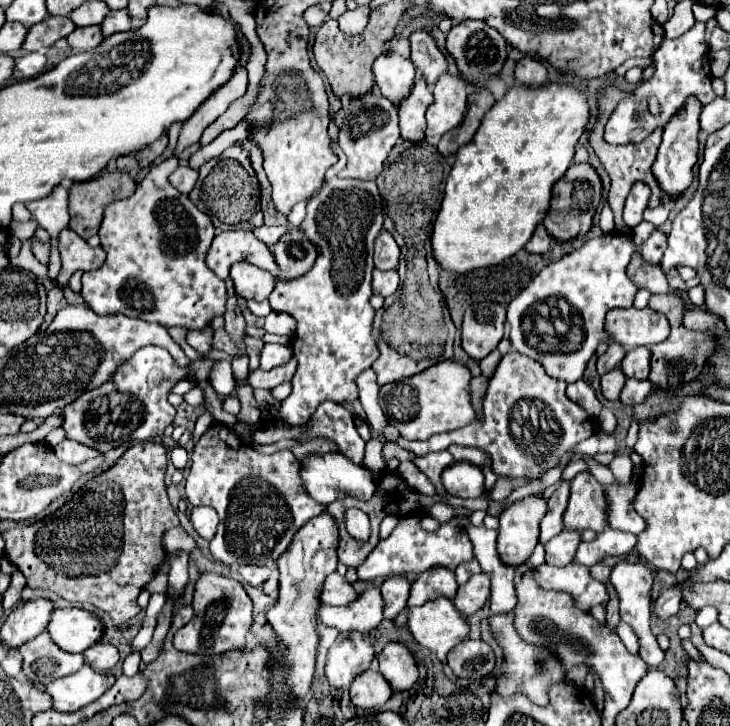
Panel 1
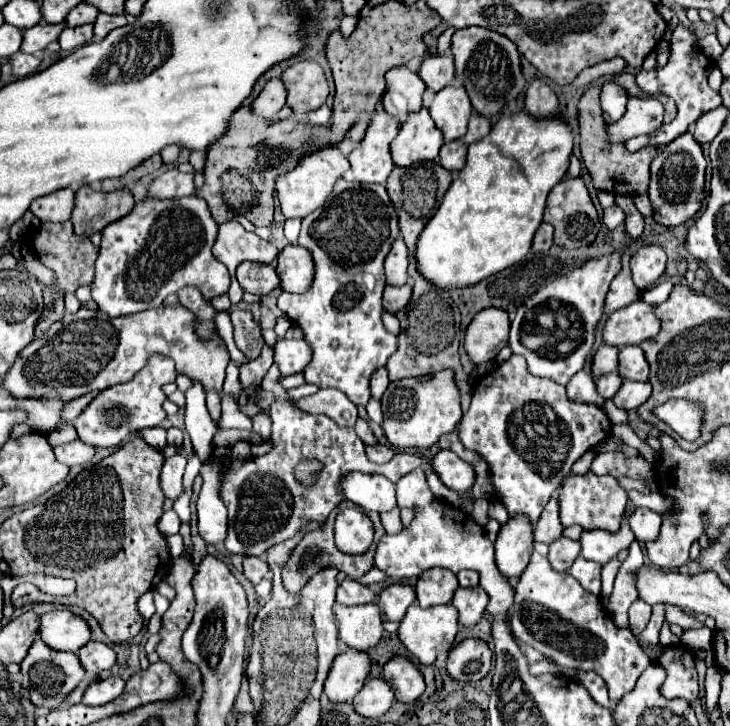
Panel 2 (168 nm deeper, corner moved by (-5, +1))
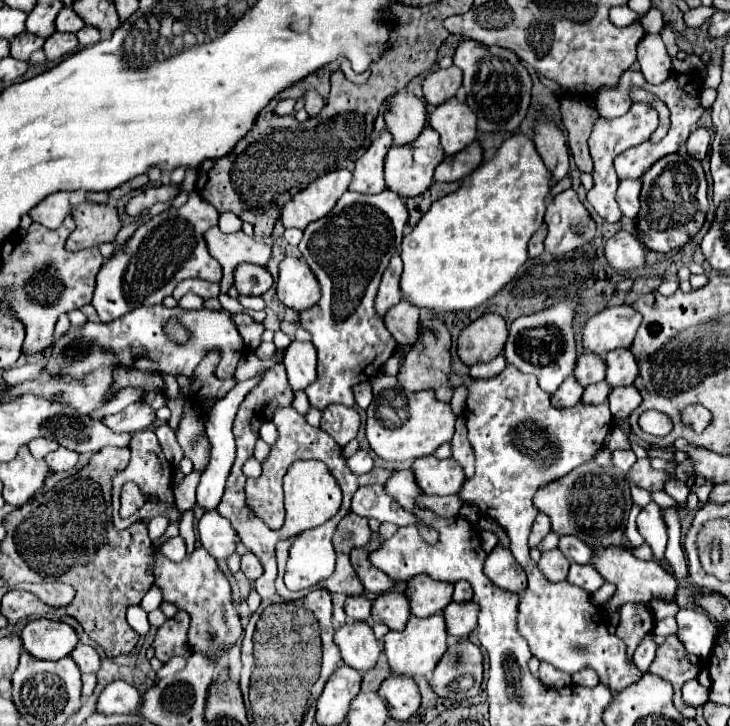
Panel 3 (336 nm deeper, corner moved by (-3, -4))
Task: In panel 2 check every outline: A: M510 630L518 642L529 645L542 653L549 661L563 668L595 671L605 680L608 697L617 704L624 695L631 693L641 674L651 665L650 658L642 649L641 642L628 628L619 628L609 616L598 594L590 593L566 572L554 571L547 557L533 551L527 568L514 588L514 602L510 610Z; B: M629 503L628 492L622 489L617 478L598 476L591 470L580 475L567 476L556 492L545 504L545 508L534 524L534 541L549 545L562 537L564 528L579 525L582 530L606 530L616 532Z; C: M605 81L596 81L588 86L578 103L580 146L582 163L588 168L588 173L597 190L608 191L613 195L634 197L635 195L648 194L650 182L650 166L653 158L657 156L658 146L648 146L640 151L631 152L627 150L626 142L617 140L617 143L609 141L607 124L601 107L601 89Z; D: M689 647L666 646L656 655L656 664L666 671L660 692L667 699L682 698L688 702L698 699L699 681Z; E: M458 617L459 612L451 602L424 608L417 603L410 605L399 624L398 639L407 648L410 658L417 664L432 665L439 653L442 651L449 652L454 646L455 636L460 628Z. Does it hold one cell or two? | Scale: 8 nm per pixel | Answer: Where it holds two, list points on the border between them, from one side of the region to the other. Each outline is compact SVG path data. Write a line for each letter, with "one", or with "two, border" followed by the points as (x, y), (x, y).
A: one
B: two, border (562, 484), (557, 495), (557, 512), (560, 523), (564, 527)
C: one
D: one
E: one

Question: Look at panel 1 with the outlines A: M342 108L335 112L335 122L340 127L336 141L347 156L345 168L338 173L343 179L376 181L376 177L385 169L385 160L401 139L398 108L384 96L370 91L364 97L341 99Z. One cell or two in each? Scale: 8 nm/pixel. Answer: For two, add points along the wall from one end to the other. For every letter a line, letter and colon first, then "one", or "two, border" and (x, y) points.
A: one

